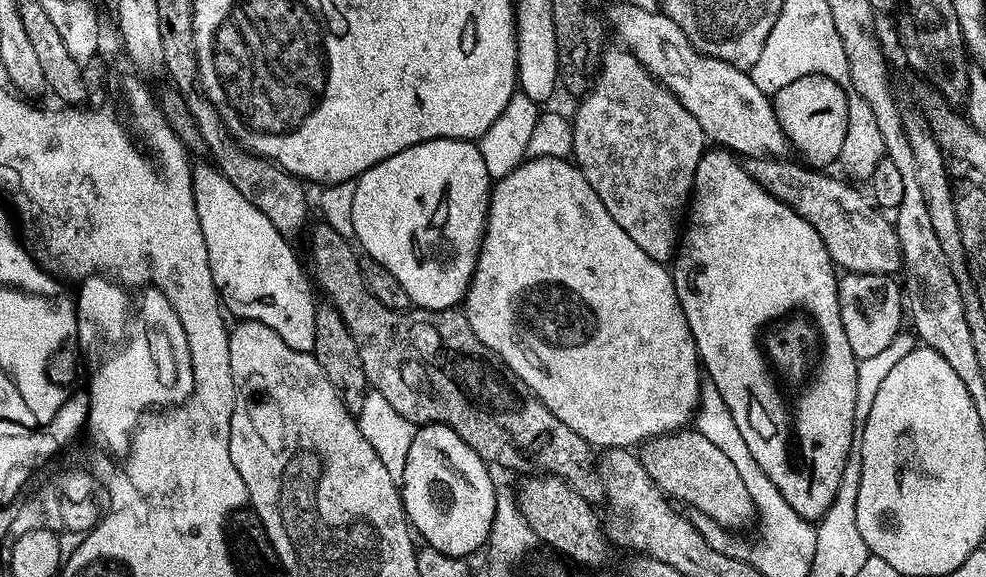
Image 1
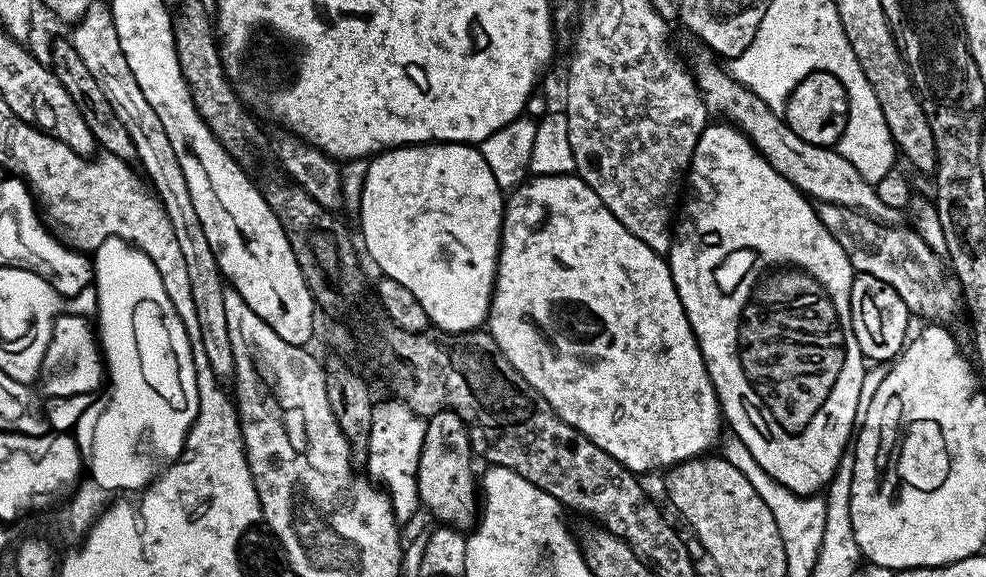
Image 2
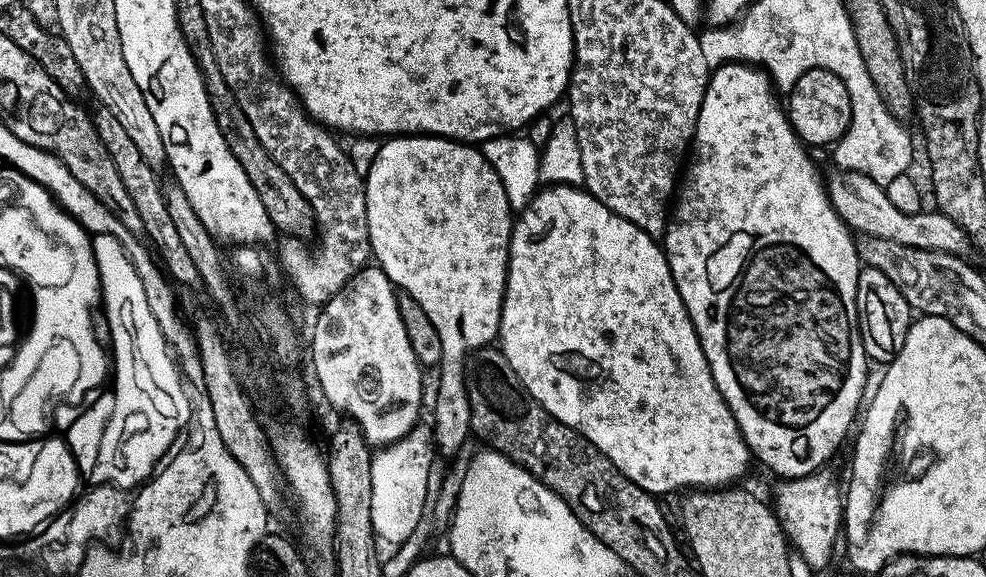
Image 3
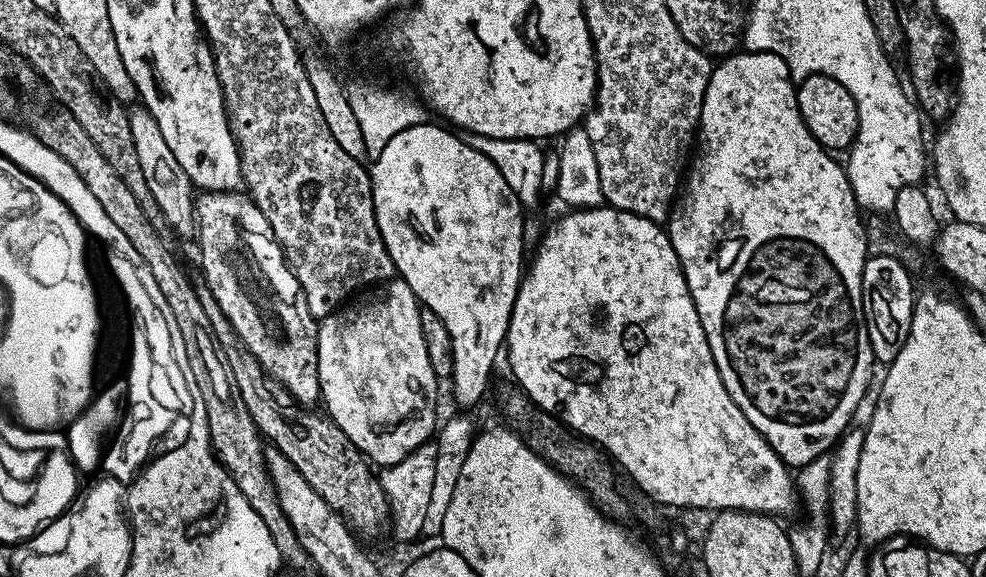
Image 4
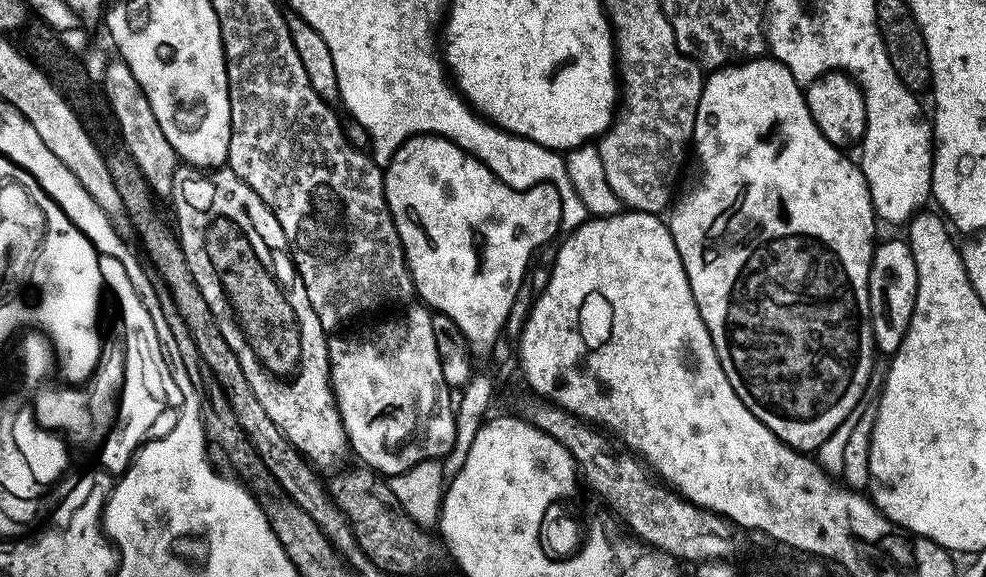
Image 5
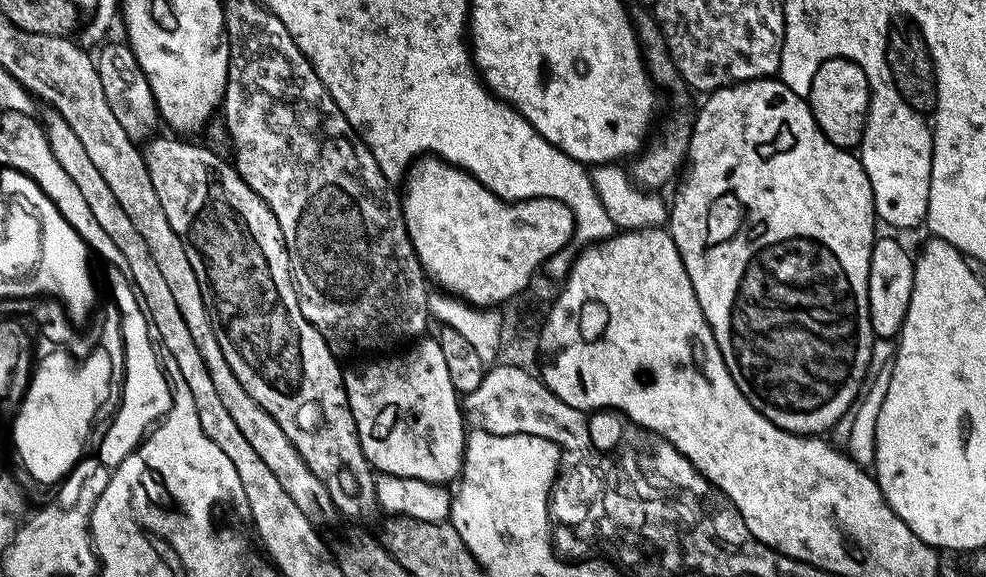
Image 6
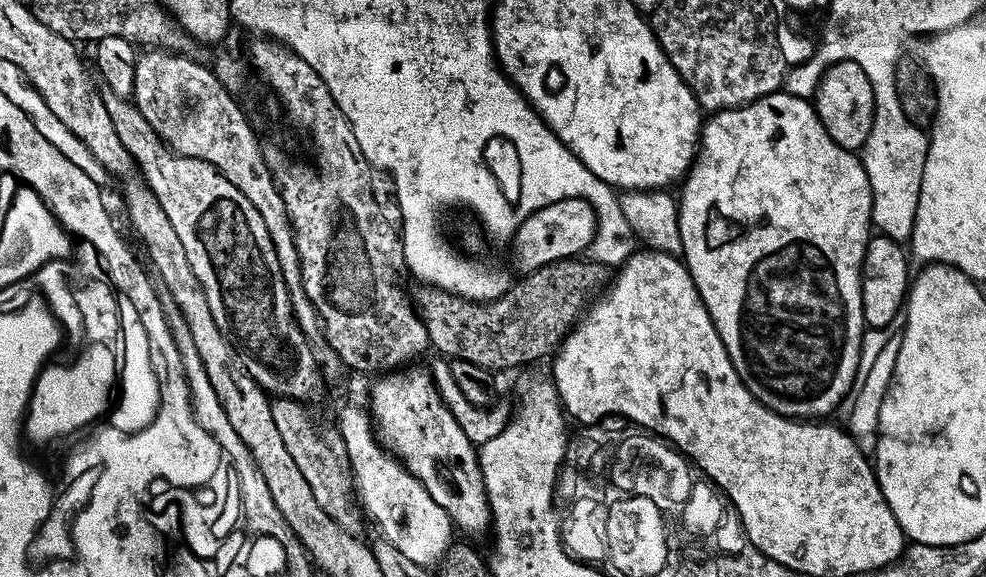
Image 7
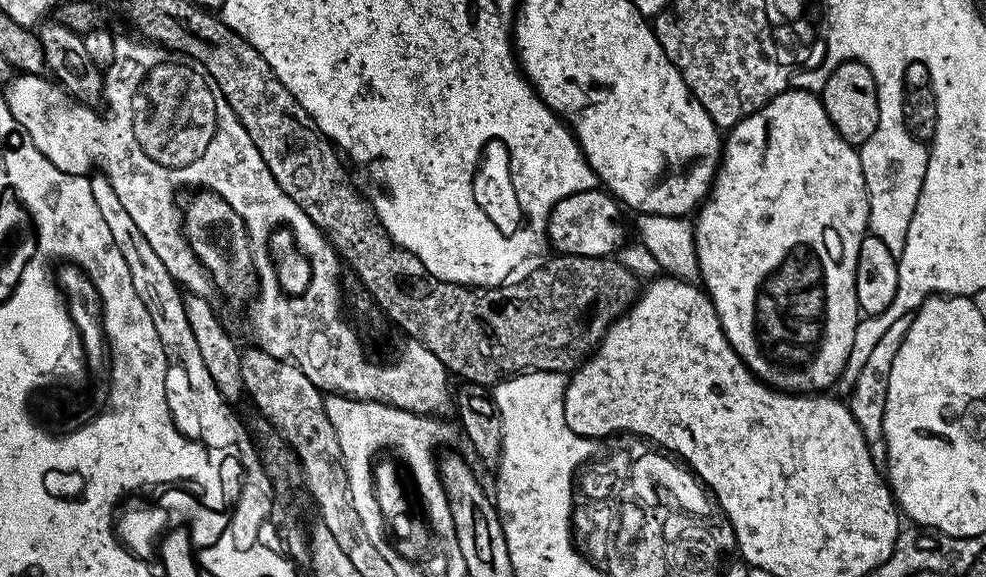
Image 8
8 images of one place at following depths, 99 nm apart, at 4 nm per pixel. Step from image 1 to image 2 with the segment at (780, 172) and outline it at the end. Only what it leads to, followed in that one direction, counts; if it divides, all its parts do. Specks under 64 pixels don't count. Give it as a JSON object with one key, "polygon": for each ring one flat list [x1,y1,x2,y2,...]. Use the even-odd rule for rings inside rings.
{"polygon":[[821,203,818,211,822,226,826,226,826,230,834,234,834,242,838,242,842,250,846,250,846,258,850,258,853,273,870,274,870,278,878,278,886,282,886,286,894,286,894,290,898,290,898,298,906,302,908,311,913,317,921,316,924,322,944,322,944,319,950,317,957,309,961,309,962,297,957,285,950,281,945,261,937,256,934,250,930,250,930,246,926,246,924,239,911,227,900,228,901,226,896,224,881,224,873,216,867,216,865,212,837,204]]}

